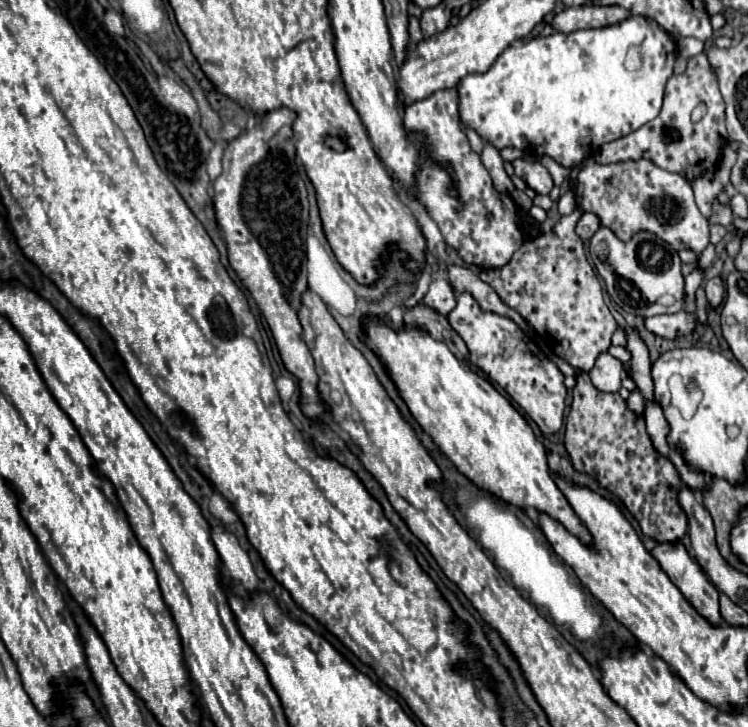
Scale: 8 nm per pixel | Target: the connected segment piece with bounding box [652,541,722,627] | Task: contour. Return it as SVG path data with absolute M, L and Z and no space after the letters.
M662 543L652 555L670 577L670 581L682 591L686 601L714 627L722 625L722 615L718 607L718 589L706 579L696 561L688 555L684 545L678 543Z

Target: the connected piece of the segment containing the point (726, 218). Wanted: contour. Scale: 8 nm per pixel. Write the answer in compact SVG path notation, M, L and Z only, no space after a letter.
M718 201L714 203L714 213L710 217L710 223L718 223L718 225L730 225L732 223L732 211L730 207L722 207Z

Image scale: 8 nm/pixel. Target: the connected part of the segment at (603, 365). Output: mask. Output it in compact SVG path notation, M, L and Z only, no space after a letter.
M600 353L596 365L590 371L590 379L600 391L618 391L622 373L624 369L618 359L614 359L610 353Z

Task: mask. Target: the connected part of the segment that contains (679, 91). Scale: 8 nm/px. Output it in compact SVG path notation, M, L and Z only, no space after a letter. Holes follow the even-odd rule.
M704 53L688 59L688 69L682 75L672 75L666 83L664 105L656 119L632 131L630 135L616 139L614 143L606 143L596 155L598 163L618 163L626 159L650 159L658 167L670 173L678 173L688 181L700 177L706 169L712 169L718 161L720 149L726 141L726 125L724 125L724 101L718 91L718 83L714 75L710 75L708 59ZM700 105L706 105L706 115L700 121L692 121L690 113Z

